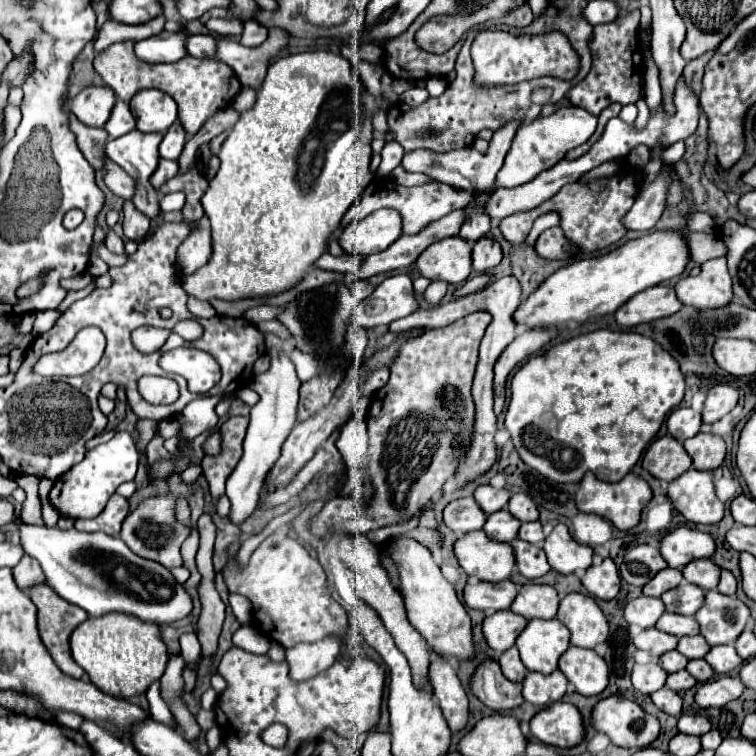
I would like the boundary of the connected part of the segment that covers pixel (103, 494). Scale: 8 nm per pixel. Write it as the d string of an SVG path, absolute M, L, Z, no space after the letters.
M116 432L116 436L104 444L92 448L80 464L74 464L66 474L60 476L60 490L54 496L54 488L50 492L50 504L58 510L60 516L66 518L96 518L108 498L116 492L122 482L134 480L138 470L138 450L130 432Z

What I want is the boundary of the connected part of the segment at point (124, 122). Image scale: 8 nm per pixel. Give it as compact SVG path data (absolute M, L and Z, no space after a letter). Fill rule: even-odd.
M118 100L114 104L114 110L112 110L112 114L110 114L104 128L106 128L110 138L120 138L120 136L124 136L124 134L128 134L130 130L136 128L136 120L134 120L134 116L132 116L126 102Z

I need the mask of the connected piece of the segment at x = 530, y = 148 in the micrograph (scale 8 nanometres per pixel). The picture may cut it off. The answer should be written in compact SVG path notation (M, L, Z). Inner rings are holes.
M562 106L552 116L536 118L528 124L522 124L512 140L512 148L508 150L504 164L496 176L494 188L516 188L530 182L540 172L552 168L558 160L566 156L568 150L584 144L596 130L598 118L588 110L576 106Z

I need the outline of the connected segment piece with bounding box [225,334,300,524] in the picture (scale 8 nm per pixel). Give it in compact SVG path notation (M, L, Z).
M266 334L264 338L266 338L266 348L272 358L272 364L270 364L268 372L254 376L254 380L250 384L250 388L260 394L260 402L250 410L250 426L248 426L248 434L244 440L244 454L226 482L225 494L231 502L228 519L232 524L242 524L258 506L262 482L264 482L266 474L270 472L270 468L274 466L274 462L278 460L282 442L288 438L290 430L296 424L300 380L294 372L294 364L284 356L286 344L280 338L276 338L274 334Z

